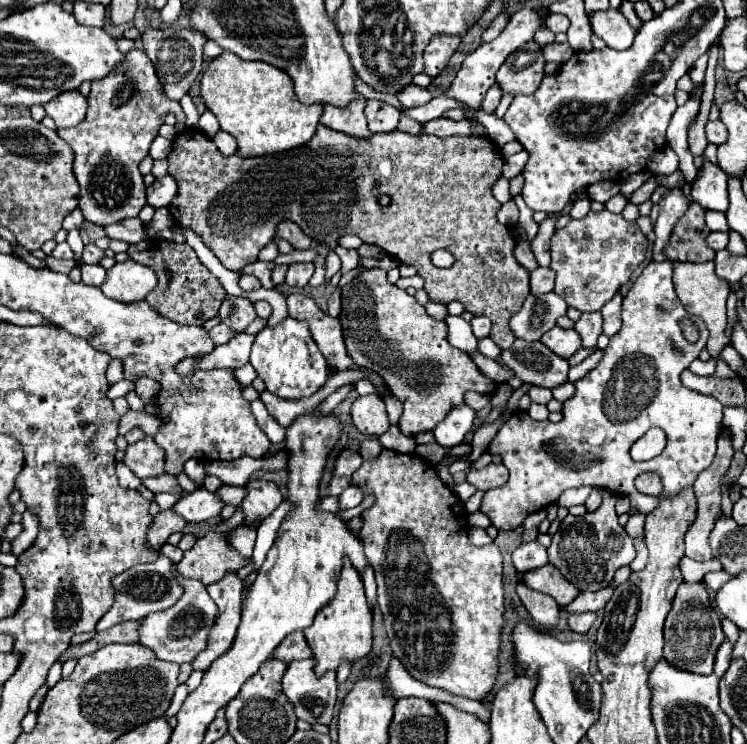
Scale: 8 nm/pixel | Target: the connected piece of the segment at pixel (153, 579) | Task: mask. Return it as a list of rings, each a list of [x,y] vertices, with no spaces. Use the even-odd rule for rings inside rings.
[[[159,555],[159,559],[155,559],[151,563],[141,563],[141,565],[135,565],[123,573],[115,575],[111,585],[115,591],[113,605],[95,625],[95,633],[105,631],[105,629],[109,629],[117,623],[129,621],[129,619],[145,619],[145,615],[149,615],[151,611],[169,609],[181,597],[181,587],[177,585],[177,581],[171,575],[171,561],[163,555]]]

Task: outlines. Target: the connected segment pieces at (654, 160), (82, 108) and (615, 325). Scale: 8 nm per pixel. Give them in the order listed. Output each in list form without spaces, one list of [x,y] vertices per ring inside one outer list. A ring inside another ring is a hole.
[[[663,147],[657,153],[653,153],[649,163],[647,163],[647,169],[651,173],[655,173],[655,175],[675,173],[677,167],[679,167],[679,157],[677,157],[677,153],[671,147]]]
[[[65,91],[45,105],[45,113],[55,121],[57,129],[75,127],[85,119],[87,97],[75,91]]]
[[[617,291],[615,297],[603,305],[601,309],[601,315],[603,315],[603,333],[607,337],[613,337],[619,329],[621,329],[621,301],[623,301],[623,295]]]

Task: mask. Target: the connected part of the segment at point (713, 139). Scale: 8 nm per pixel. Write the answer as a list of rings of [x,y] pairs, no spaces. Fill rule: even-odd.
[[[719,119],[717,121],[707,121],[705,123],[705,133],[707,133],[709,143],[715,143],[715,145],[719,145],[727,139],[727,129]]]

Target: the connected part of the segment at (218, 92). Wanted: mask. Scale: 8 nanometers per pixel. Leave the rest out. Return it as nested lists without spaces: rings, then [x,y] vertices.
[[[227,51],[223,55],[215,57],[211,61],[211,65],[207,67],[207,71],[201,79],[201,97],[207,105],[207,109],[217,117],[221,129],[231,133],[237,139],[237,153],[243,157],[283,153],[283,151],[289,151],[293,147],[307,143],[315,135],[319,117],[323,113],[323,105],[319,105],[319,103],[305,105],[297,99],[297,95],[293,91],[293,79],[285,71],[281,71],[265,61],[243,61],[241,57],[227,53]]]

